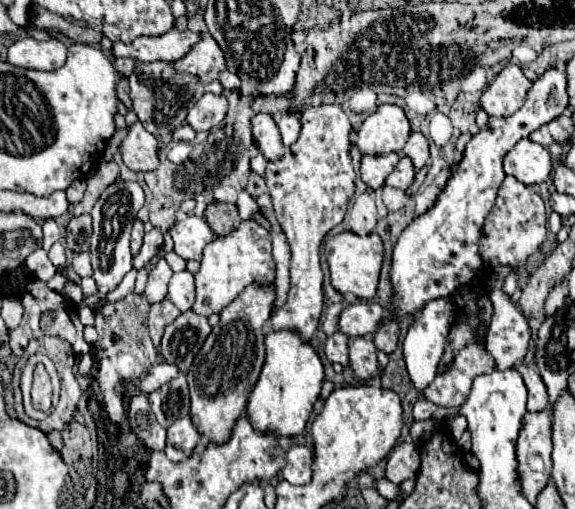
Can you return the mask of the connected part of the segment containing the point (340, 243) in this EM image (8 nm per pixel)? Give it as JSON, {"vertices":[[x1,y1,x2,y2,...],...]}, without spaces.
{"vertices":[[353,232,335,234,335,236,327,238,327,242,325,242,325,256,329,262,329,270,331,270,331,286,337,292,341,292,341,294,351,292,363,300,373,298,373,294,377,290,377,282,379,282,381,264,383,264,383,242,375,232,367,234,363,238]]}

